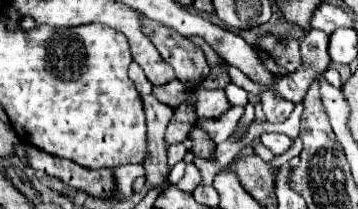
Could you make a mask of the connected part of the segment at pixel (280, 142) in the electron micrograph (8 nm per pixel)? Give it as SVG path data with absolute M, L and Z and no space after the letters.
M264 133L264 135L260 137L260 141L262 141L262 145L268 147L274 155L286 153L286 151L290 149L290 145L292 145L292 139L290 139L288 135L282 135L282 133Z

